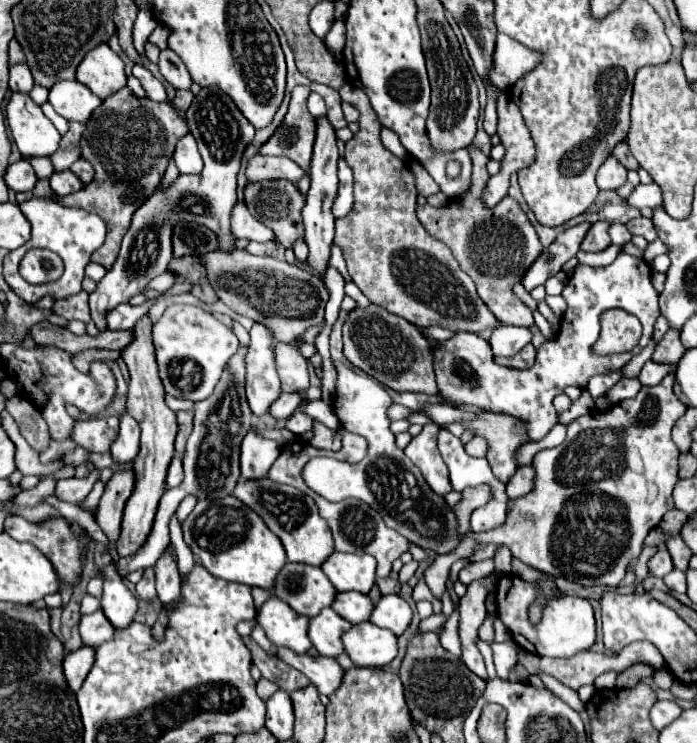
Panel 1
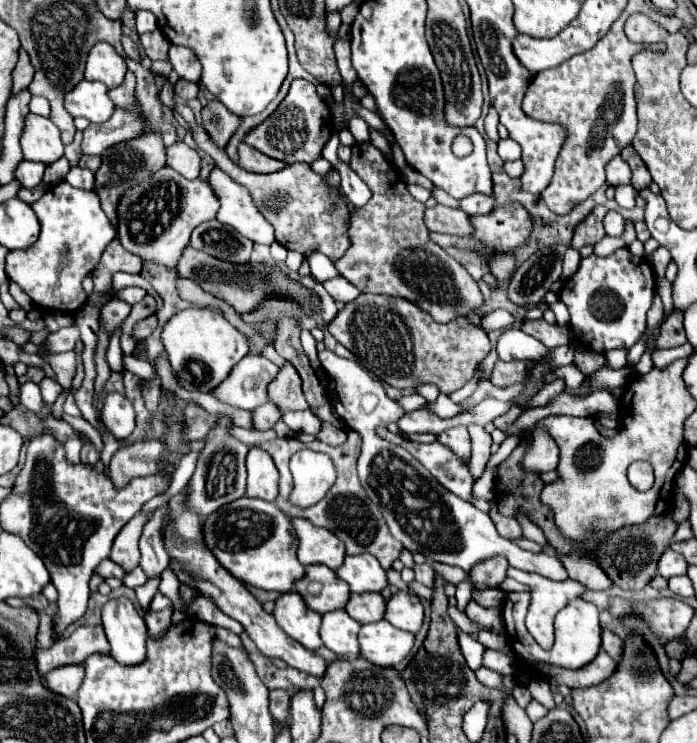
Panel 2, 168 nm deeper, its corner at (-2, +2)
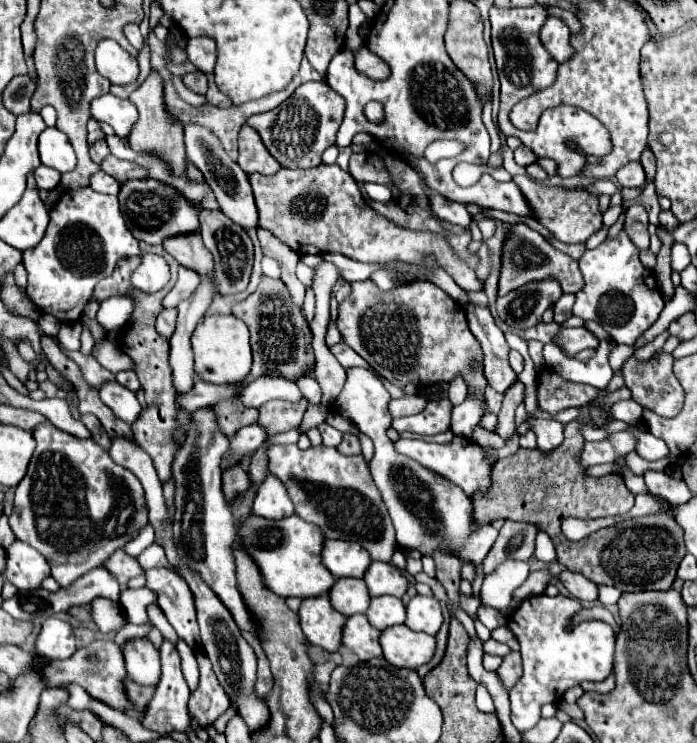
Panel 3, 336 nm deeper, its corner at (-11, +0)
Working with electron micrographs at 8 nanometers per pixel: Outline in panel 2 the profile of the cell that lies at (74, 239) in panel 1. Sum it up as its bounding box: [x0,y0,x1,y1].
[6,182,116,314]

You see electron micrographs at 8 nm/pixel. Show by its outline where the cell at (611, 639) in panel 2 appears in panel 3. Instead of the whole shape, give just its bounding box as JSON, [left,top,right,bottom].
[571,607,619,634]

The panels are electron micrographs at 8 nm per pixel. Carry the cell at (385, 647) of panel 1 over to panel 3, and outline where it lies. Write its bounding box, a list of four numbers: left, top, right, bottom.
[379,624,435,668]

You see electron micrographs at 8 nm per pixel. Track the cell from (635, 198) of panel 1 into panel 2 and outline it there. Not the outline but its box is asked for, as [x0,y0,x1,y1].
[614,184,636,208]

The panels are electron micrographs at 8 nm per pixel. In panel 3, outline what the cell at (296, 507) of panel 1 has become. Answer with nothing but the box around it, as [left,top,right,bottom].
[321,540,371,578]

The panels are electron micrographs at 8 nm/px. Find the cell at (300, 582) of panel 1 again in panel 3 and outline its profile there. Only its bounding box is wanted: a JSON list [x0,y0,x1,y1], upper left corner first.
[329,578,369,616]

